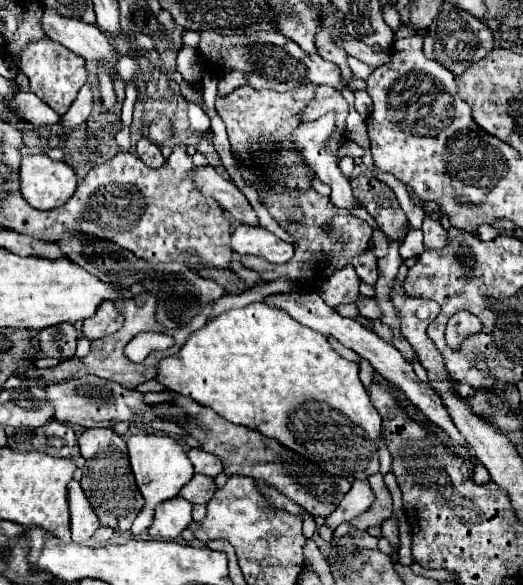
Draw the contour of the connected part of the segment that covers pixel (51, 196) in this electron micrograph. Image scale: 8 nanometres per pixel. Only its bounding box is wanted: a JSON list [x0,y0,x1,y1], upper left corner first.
[21,154,77,210]

